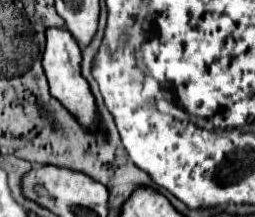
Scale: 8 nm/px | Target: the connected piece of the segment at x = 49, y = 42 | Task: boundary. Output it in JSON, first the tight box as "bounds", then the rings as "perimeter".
{"bounds":[42,28,100,126],"perimeter":[[[48,28],[46,30],[46,50],[44,50],[44,58],[42,58],[42,66],[48,78],[48,86],[50,86],[50,94],[66,108],[70,110],[70,114],[74,114],[74,118],[78,118],[80,126],[90,126],[88,122],[92,122],[92,118],[100,118],[98,108],[96,108],[96,100],[90,92],[88,82],[84,80],[82,72],[80,72],[80,62],[82,62],[82,50],[78,50],[76,40],[70,36],[68,30],[58,30],[58,28]]]}

